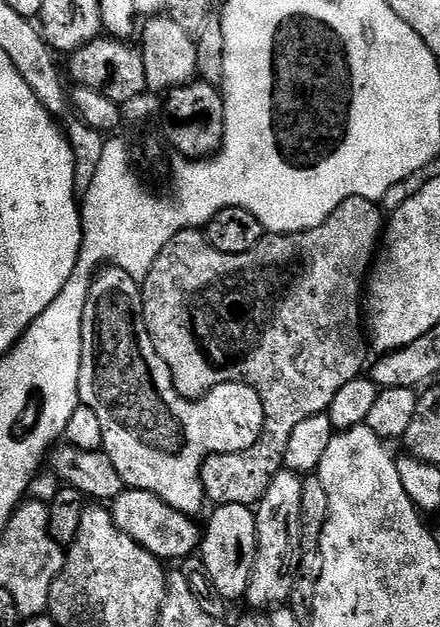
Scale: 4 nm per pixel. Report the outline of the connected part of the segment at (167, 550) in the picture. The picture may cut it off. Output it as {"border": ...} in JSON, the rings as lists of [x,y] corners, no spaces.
{"border":[[[126,488],[112,502],[112,511],[116,526],[120,526],[120,530],[132,538],[132,542],[144,546],[144,550],[151,552],[157,560],[181,562],[199,551],[203,533],[200,524],[197,524],[199,521],[168,506],[168,502],[156,498],[156,494],[148,490]]]}

